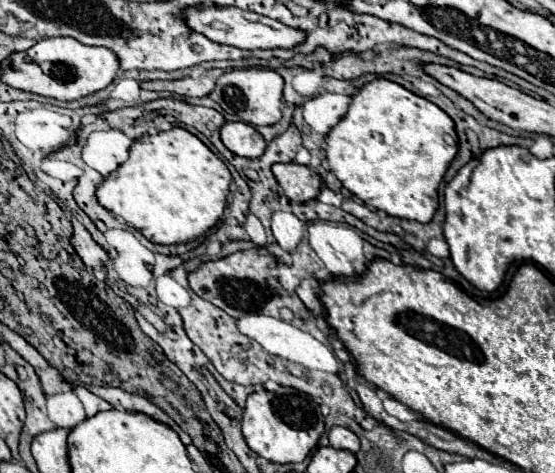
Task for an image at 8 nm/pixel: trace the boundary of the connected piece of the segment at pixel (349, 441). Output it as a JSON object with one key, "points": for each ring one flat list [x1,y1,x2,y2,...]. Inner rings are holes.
{"points":[[333,427,329,431,329,443,333,449,345,449,351,453,359,451,359,437,355,437,355,433,351,433,347,427]]}

